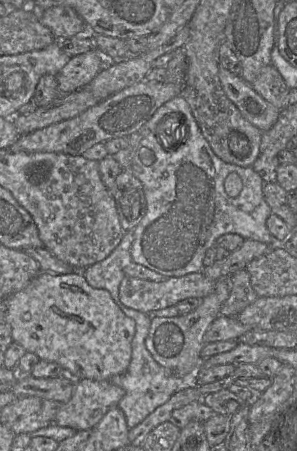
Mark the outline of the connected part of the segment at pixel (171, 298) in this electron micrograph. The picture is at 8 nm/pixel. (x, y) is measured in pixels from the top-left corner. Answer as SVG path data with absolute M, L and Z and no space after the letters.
M203 272L182 277L166 278L162 282L125 276L119 288L121 302L129 308L151 314L190 298L205 298L214 289L216 282Z

